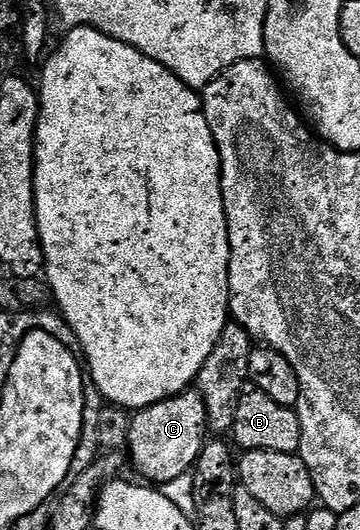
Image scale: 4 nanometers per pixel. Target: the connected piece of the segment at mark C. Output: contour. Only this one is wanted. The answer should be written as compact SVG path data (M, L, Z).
M191 388L137 411L130 419L128 440L128 458L130 454L139 479L150 484L165 484L191 473L208 441L206 405L201 392Z

